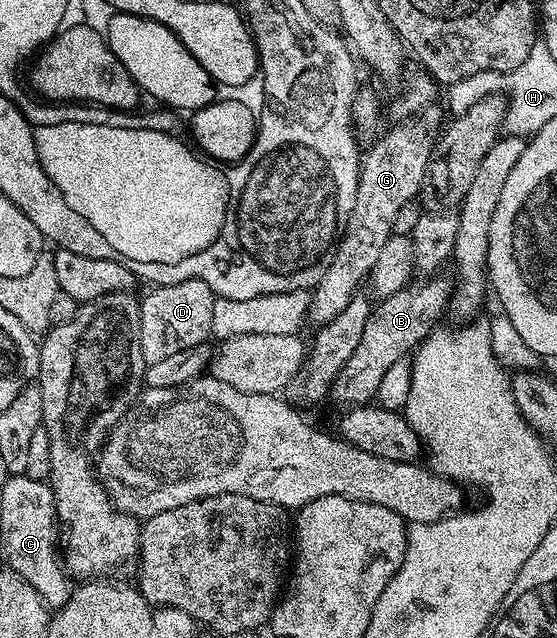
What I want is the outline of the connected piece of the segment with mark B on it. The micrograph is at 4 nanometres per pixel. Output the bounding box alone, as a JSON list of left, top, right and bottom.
[331,277,453,405]

